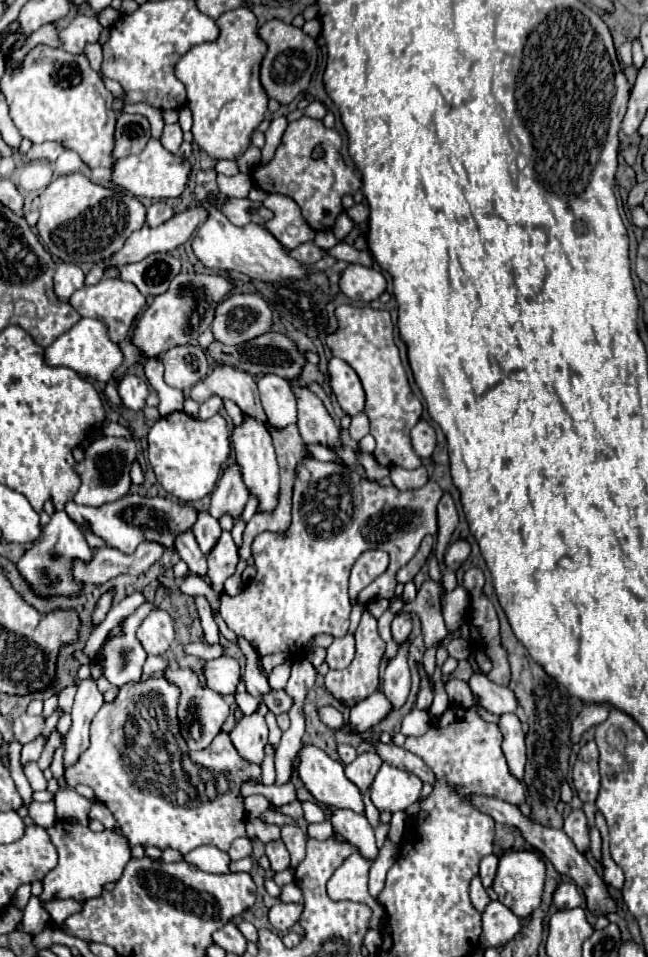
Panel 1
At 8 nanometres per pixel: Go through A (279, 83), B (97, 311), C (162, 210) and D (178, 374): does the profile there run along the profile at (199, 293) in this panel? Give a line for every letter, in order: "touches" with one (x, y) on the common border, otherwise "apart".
A: apart
B: touches (136, 320)
C: apart
D: touches (176, 346)

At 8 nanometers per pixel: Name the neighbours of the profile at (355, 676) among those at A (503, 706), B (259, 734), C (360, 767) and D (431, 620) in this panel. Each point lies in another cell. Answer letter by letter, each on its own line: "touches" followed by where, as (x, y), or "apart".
A: apart
B: apart
C: apart
D: apart

